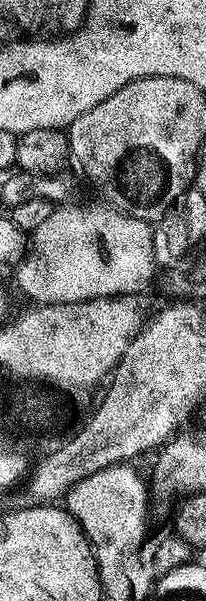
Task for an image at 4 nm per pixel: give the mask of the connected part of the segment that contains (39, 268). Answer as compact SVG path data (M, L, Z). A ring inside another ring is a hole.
M61 203L31 235L31 254L16 268L17 283L26 295L41 305L79 303L100 297L114 297L128 293L145 293L159 270L153 242L154 226L143 219L135 219L108 204L69 205Z

